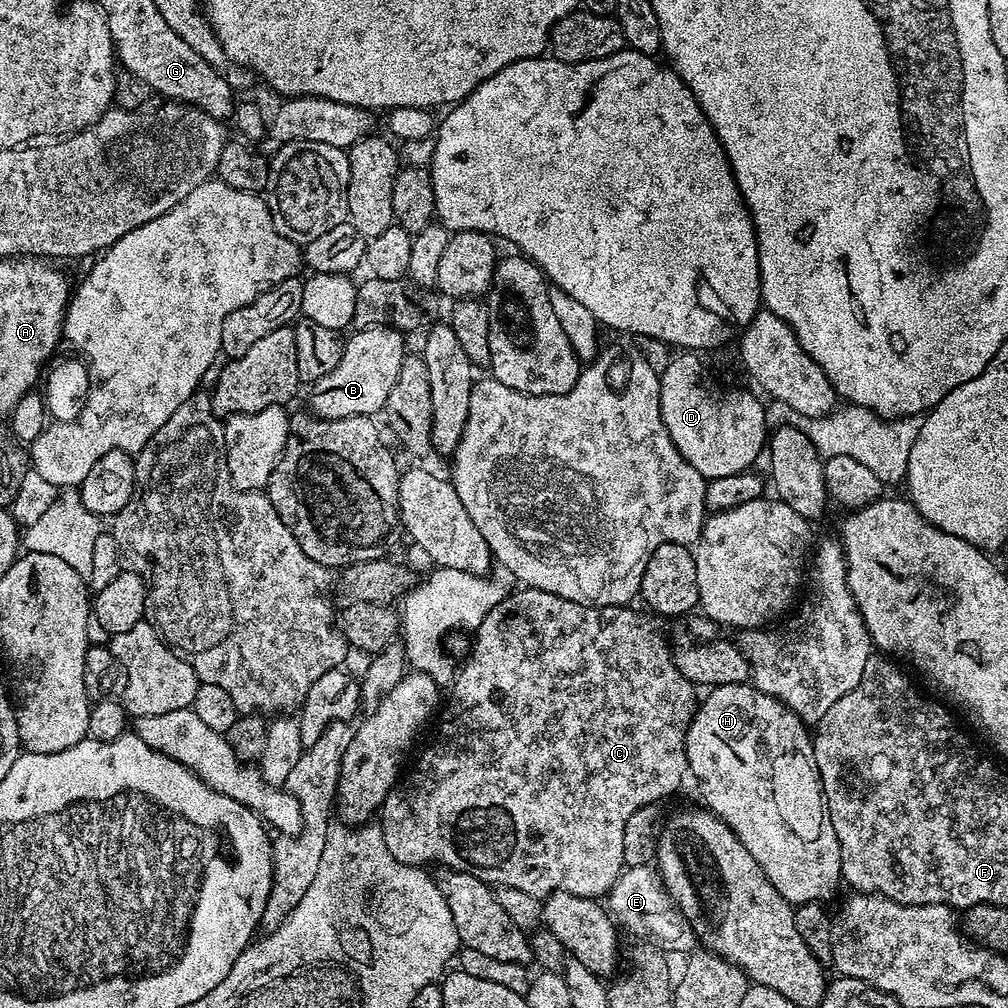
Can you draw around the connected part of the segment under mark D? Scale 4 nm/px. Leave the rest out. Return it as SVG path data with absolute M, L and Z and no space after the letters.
M671 359L660 372L660 409L674 446L705 481L747 472L757 463L752 440L744 440L744 412L728 416L724 408L716 408L712 400L704 400L700 384L696 384L696 380L684 380L684 364L676 364Z

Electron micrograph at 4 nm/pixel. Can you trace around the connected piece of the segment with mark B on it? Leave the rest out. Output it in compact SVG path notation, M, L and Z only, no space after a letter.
M385 326L361 328L351 334L352 337L344 340L344 353L338 366L334 366L334 370L330 370L330 374L326 374L321 380L315 381L311 385L313 408L311 411L321 420L337 420L347 416L372 416L380 407L383 409L387 405L390 394L394 390L394 382L398 382L398 374L402 370L402 362L406 355L405 333L398 332L391 326Z

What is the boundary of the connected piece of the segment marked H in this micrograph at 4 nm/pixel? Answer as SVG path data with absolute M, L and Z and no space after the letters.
M751 683L713 687L707 694L709 696L705 700L703 697L702 703L697 707L696 715L692 717L692 724L688 727L688 737L686 738L688 767L691 775L693 777L696 775L696 780L700 783L701 790L704 791L705 802L703 801L703 803L706 805L707 811L714 813L719 820L730 826L730 830L734 830L734 834L742 842L742 846L746 846L746 850L750 850L750 854L754 854L754 862L758 862L758 866L762 866L762 870L766 874L766 878L770 878L774 890L778 890L778 894L782 894L782 898L786 898L789 904L799 906L823 901L823 896L836 883L839 885L842 880L840 847L838 846L838 834L834 834L834 826L830 822L828 804L824 800L824 787L818 774L809 729L804 721L796 717L782 702L778 702L770 694L762 694L762 690L753 688Z

